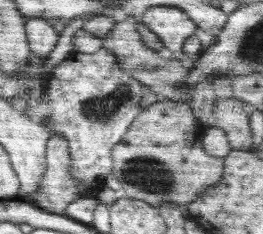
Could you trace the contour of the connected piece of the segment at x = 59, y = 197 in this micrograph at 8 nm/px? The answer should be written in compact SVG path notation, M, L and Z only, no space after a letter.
M51 135L48 143L48 169L43 175L42 187L38 189L38 195L32 195L27 201L32 201L34 205L39 208L42 207L44 211L50 211L54 214L65 214L66 208L70 203L80 198L94 198L98 190L91 190L72 177L69 172L71 167L71 155L68 147L68 140L62 136Z

